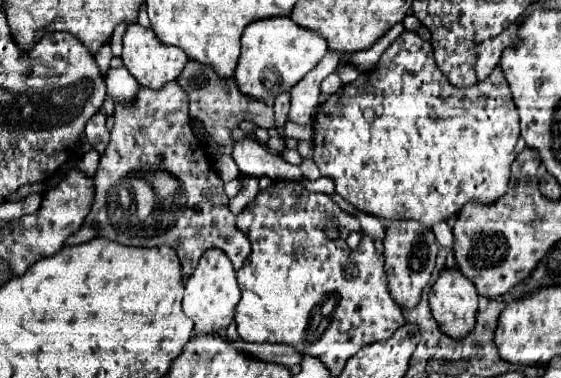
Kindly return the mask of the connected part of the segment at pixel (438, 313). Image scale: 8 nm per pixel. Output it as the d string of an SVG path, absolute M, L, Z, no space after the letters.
M445 270L429 292L429 308L433 318L437 320L439 328L455 340L465 338L475 328L477 302L479 302L479 294L475 292L475 284L471 284L471 280L465 278L459 270Z

